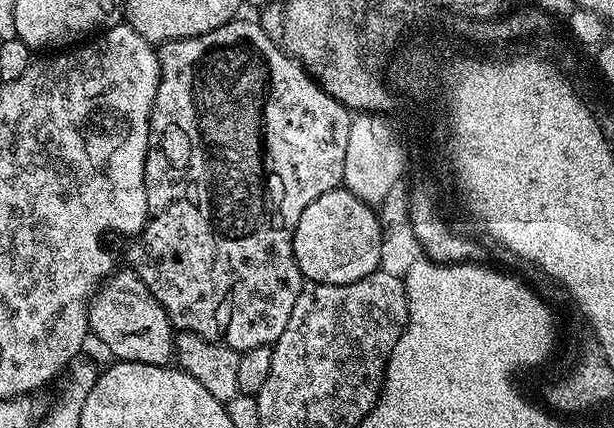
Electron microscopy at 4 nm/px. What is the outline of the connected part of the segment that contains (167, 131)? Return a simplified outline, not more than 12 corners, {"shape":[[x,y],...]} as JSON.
{"shape":[[259,21],[159,47],[127,265],[271,347],[353,115]]}

